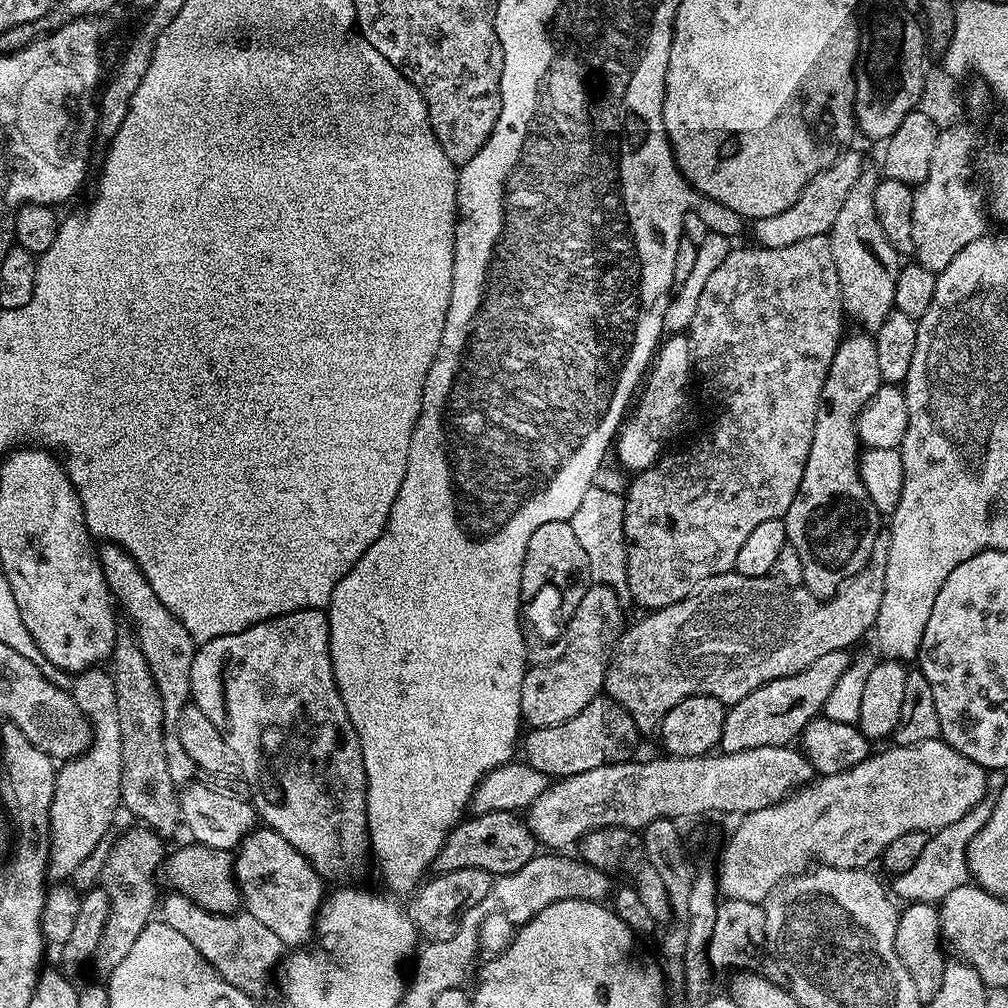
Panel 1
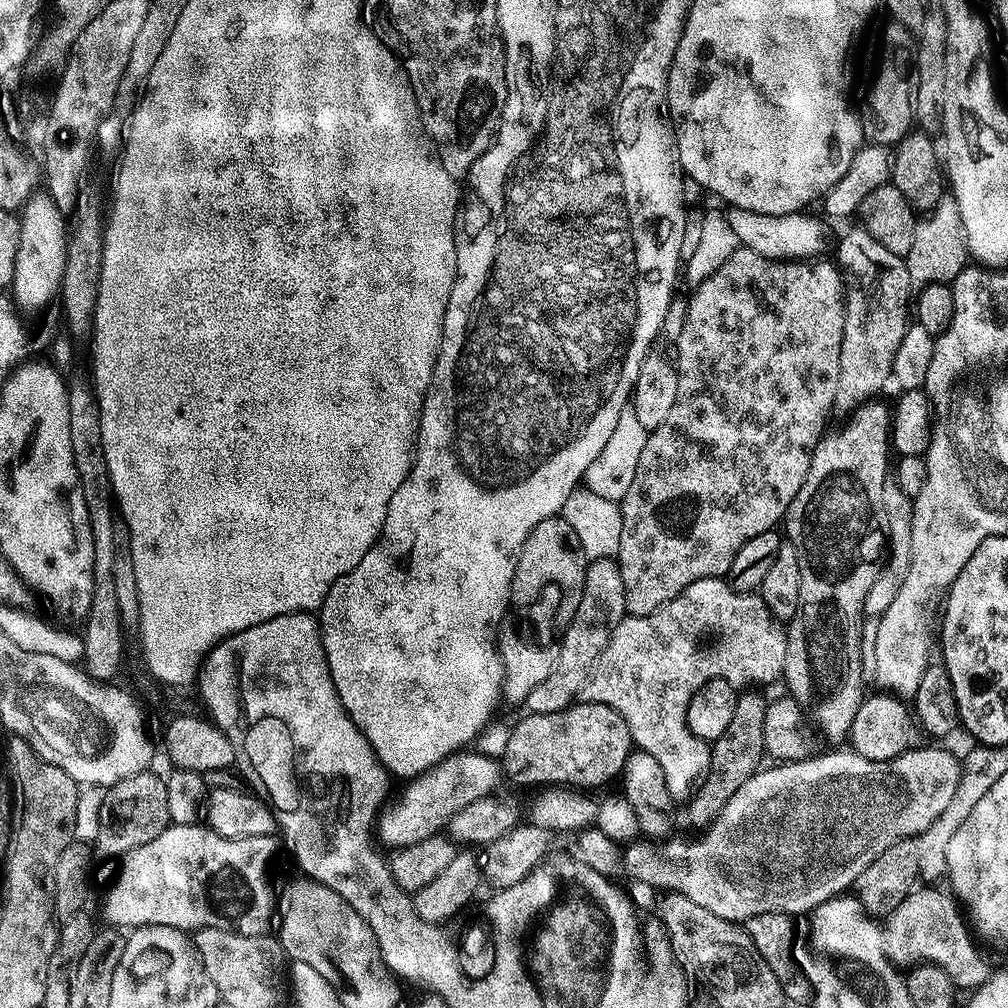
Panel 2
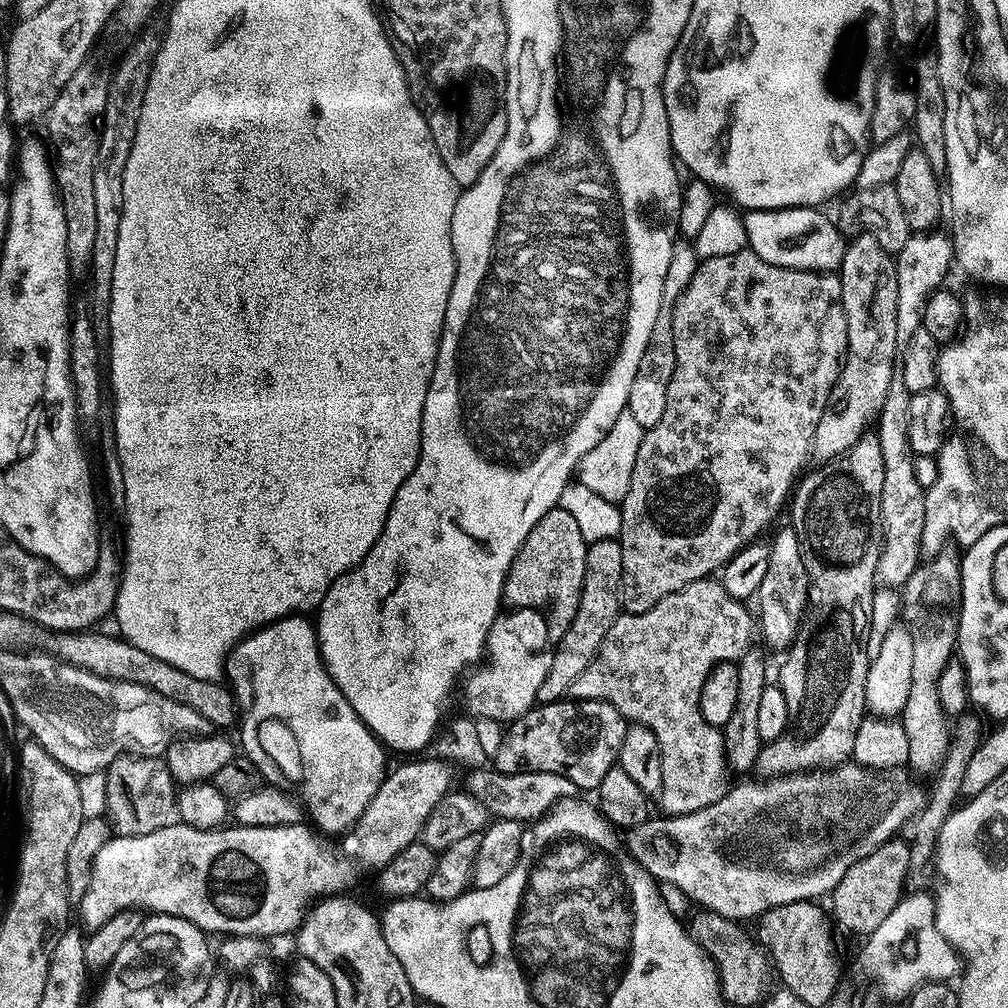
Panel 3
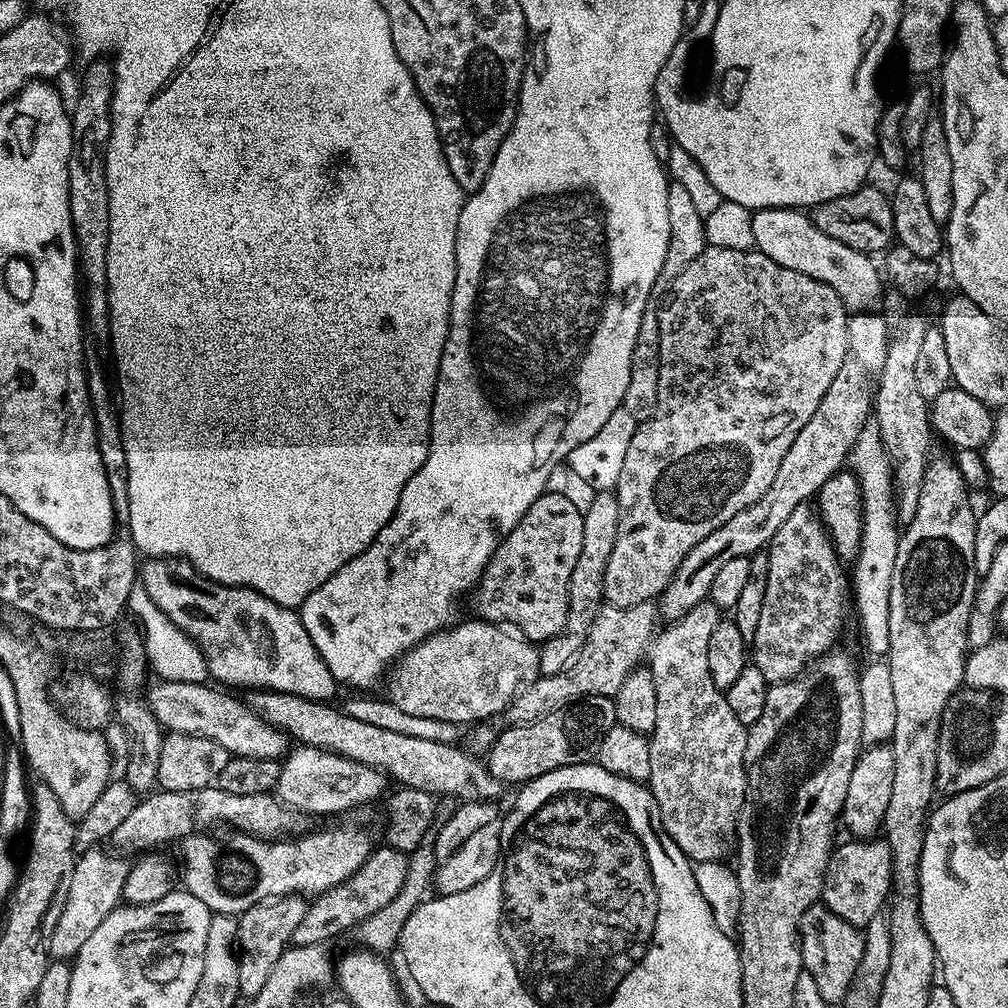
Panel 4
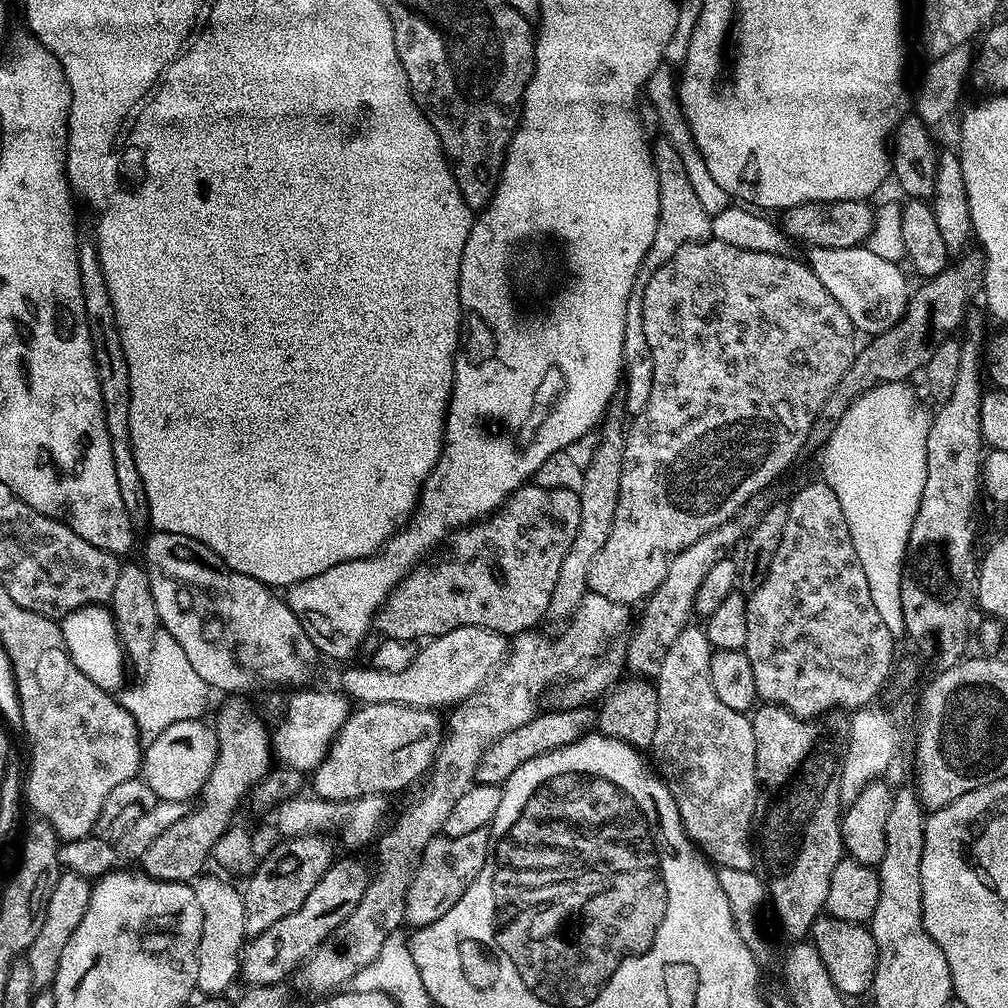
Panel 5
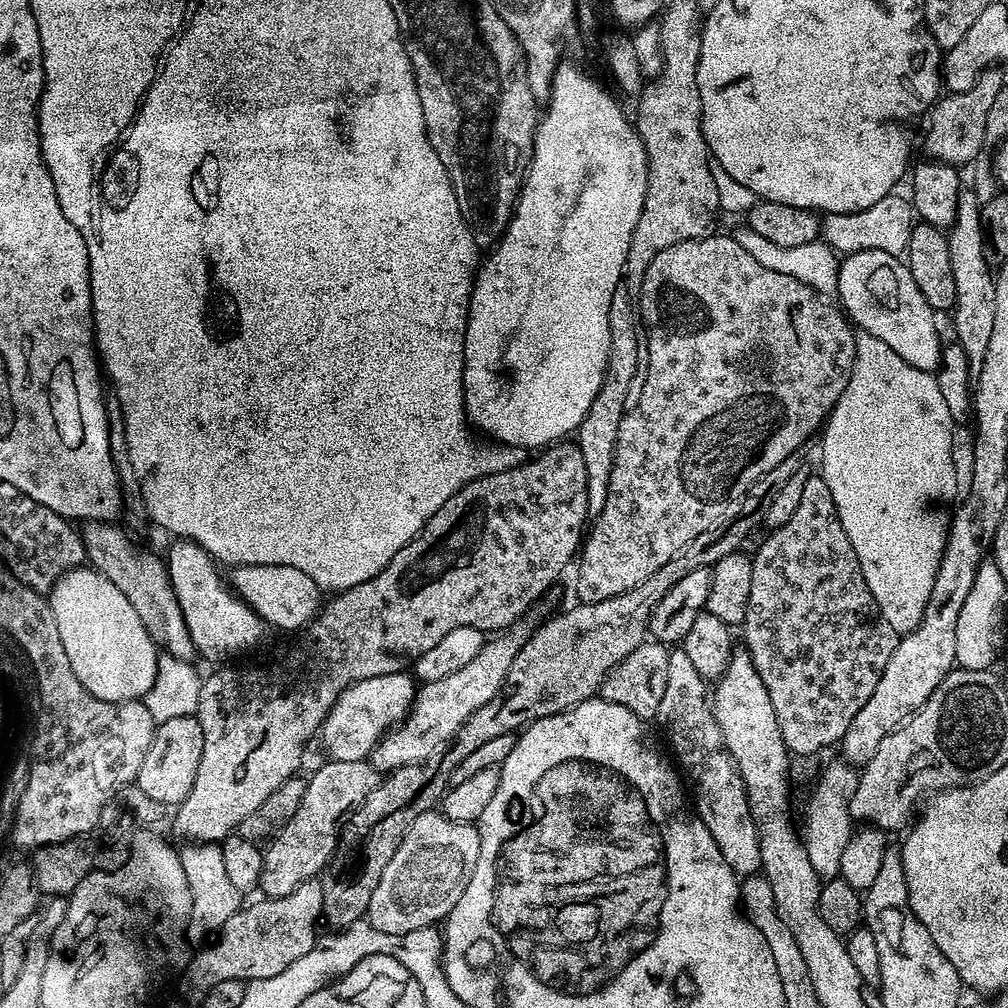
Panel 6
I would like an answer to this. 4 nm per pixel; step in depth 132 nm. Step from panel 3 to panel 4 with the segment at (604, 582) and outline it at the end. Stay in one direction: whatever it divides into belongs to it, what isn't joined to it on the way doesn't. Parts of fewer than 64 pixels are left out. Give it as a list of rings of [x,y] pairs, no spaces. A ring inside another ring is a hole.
[[[597,491],[588,507],[583,509],[583,514],[582,554],[570,578],[568,621],[560,635],[552,637],[540,648],[541,671],[546,676],[554,676],[557,672],[565,671],[566,665],[584,644],[588,631],[592,629],[593,622],[599,616],[602,601],[605,599],[604,575],[611,551],[614,550],[614,544],[620,533],[620,502],[617,493],[615,491]]]

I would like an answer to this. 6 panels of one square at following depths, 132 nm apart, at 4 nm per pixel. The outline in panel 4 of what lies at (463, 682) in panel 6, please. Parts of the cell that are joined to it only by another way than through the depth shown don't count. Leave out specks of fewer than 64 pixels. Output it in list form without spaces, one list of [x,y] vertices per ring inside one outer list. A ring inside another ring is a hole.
[[[294,748],[283,757],[280,777],[274,789],[276,799],[293,813],[310,812],[314,816],[328,816],[334,812],[348,812],[383,794],[386,776],[379,768],[371,768],[323,748]]]

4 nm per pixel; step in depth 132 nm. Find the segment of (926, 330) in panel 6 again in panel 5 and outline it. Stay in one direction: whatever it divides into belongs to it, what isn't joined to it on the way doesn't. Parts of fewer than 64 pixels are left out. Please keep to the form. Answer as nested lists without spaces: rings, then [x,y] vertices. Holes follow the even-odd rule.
[[[867,246],[859,248],[807,249],[806,263],[812,273],[834,294],[834,302],[846,310],[857,333],[875,334],[890,330],[904,316],[908,305],[910,287],[899,263],[887,261],[871,252]]]

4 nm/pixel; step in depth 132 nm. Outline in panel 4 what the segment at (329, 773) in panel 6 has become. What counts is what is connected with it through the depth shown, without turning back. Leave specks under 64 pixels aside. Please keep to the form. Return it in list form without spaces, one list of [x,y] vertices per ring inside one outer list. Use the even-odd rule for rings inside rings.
[[[277,896],[275,900],[265,900],[263,904],[255,904],[239,917],[236,938],[238,941],[238,982],[241,997],[257,996],[266,986],[266,978],[270,978],[270,970],[274,970],[274,962],[284,953],[285,948],[293,943],[292,935],[298,930],[298,922],[306,914],[308,904],[305,897]]]

